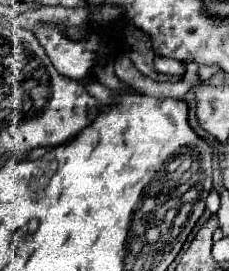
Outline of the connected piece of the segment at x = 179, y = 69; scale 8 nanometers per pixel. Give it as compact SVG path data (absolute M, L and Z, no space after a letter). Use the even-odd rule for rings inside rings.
M156 57L154 59L154 67L156 67L156 71L166 73L166 75L176 75L176 77L182 77L184 75L184 65L180 61L176 61L176 59Z

